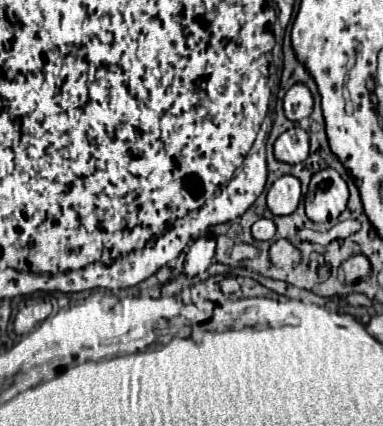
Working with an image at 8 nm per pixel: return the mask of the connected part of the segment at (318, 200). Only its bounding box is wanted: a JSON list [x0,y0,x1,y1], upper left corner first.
[305,168,349,222]

